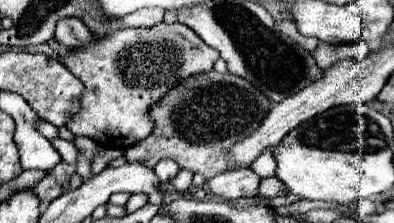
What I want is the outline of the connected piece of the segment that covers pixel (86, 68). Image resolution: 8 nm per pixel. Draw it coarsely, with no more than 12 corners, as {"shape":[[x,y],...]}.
{"shape":[[180,22],[70,50],[84,84],[66,126],[126,150],[150,108],[218,50]]}

